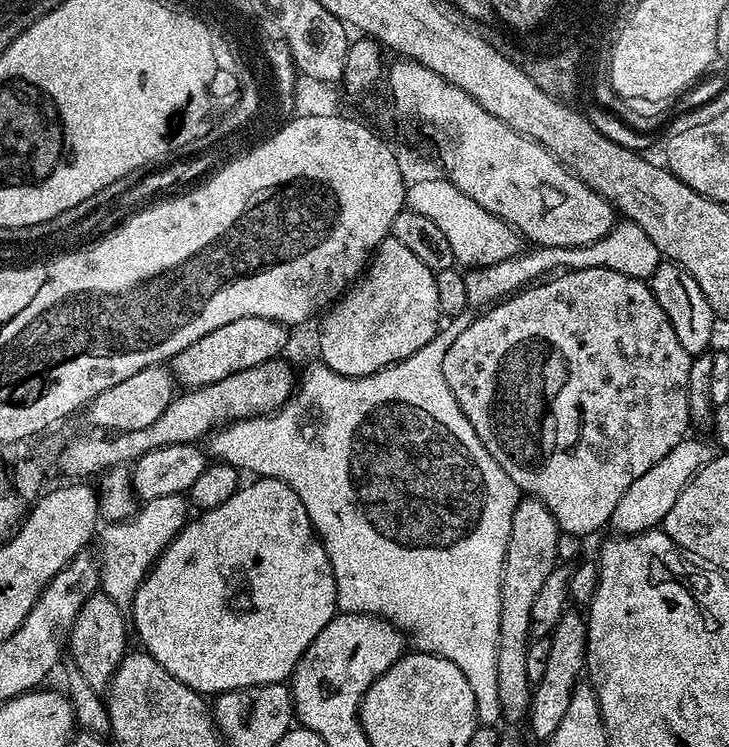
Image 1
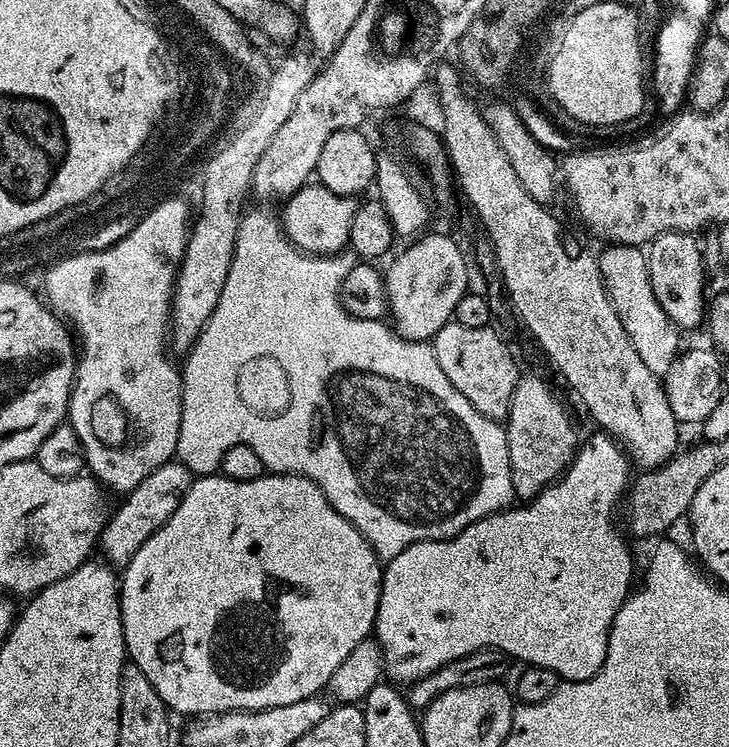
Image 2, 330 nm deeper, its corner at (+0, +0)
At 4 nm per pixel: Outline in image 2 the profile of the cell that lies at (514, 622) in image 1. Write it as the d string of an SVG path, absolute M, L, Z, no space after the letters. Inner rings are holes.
M521 375L516 383L512 404L508 407L506 417L506 442L510 450L510 478L512 479L512 491L515 499L527 502L541 492L543 488L549 488L560 475L572 464L576 457L578 439L576 440L576 428L572 425L572 416L568 413L566 405L560 401L560 396L540 376Z

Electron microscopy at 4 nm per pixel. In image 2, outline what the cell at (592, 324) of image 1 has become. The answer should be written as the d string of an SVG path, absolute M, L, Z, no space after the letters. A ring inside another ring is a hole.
M449 322L438 330L430 343L438 358L438 366L442 366L442 374L450 378L454 390L478 410L478 414L486 414L486 418L503 421L508 415L508 407L512 404L512 395L516 383L520 381L521 369L516 369L516 360L504 340L495 332L495 327L479 328L478 326L462 326Z

